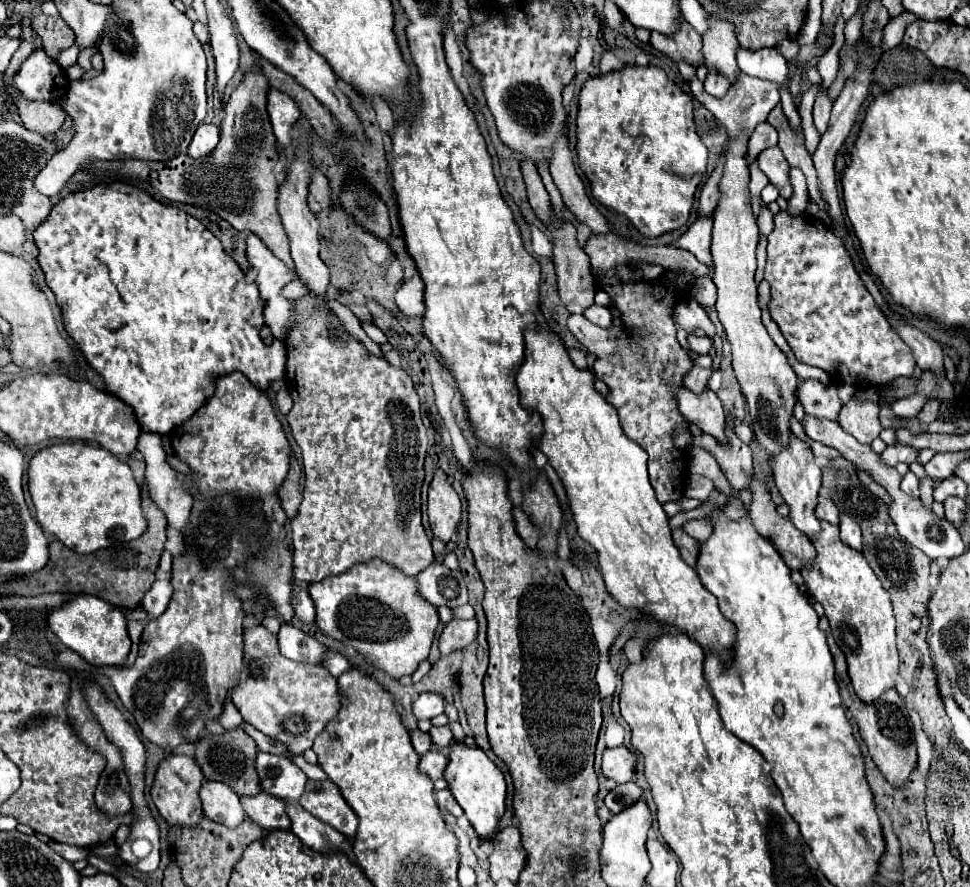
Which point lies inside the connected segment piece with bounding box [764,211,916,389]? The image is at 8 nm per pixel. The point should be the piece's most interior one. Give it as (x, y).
(830, 321)

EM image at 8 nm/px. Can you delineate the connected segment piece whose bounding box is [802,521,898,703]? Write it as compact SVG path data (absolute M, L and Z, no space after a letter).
M826 521L820 523L822 531L818 531L818 539L812 539L818 555L810 567L802 567L802 577L810 595L826 611L832 635L846 655L848 675L856 695L864 703L872 703L886 689L894 687L892 675L898 673L896 621L892 615L890 595L882 589L864 555L840 541L838 525Z

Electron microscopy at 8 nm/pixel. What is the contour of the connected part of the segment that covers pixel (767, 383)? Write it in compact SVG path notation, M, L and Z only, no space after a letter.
M738 135L738 139L728 139L726 147L724 147L724 171L722 171L722 183L720 183L720 191L722 191L722 199L716 205L714 211L714 231L712 231L712 261L714 261L714 285L718 287L718 301L716 301L716 311L718 311L718 319L724 325L724 331L728 335L728 341L732 345L732 367L736 371L738 383L742 387L742 393L746 395L748 407L750 407L750 419L752 419L752 429L754 435L758 439L758 443L766 449L766 453L774 453L778 449L782 449L788 443L790 437L790 415L794 411L794 391L798 387L798 377L792 371L792 367L788 365L786 355L778 349L778 345L770 339L766 327L762 325L760 319L760 307L758 307L758 291L756 291L756 281L754 281L754 273L756 273L756 245L758 245L758 225L756 225L756 217L752 213L750 207L750 191L748 191L748 183L750 183L750 173L748 173L748 139L750 135Z

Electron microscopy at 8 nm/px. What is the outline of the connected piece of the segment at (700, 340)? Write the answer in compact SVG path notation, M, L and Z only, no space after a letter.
M688 337L688 345L694 353L708 353L712 347L710 337Z

